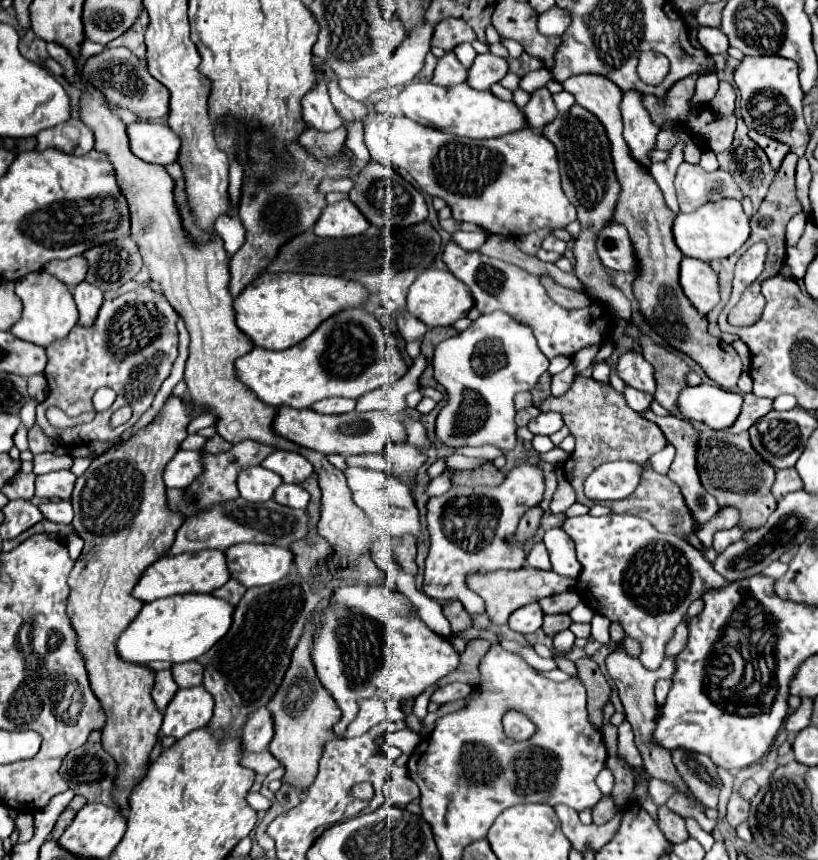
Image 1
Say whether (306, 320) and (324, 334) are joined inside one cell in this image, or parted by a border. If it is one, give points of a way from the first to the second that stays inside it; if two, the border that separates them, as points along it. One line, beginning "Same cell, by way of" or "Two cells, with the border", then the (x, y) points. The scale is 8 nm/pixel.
Two cells, with the border (254, 346), (270, 349), (271, 351), (284, 351), (306, 339), (332, 314), (352, 306), (363, 305)

